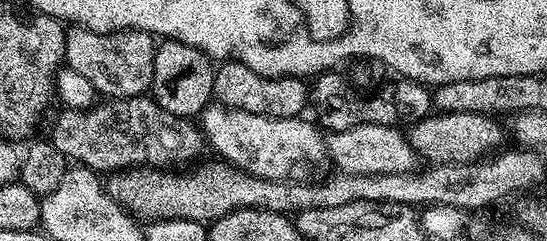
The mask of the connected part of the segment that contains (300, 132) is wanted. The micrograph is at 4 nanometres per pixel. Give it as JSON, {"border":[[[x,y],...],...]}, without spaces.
{"border":[[[211,102],[200,114],[200,131],[205,143],[222,155],[225,163],[265,180],[309,180],[327,159],[323,133],[306,121],[306,118],[276,118],[248,114],[244,110],[225,108]]]}

